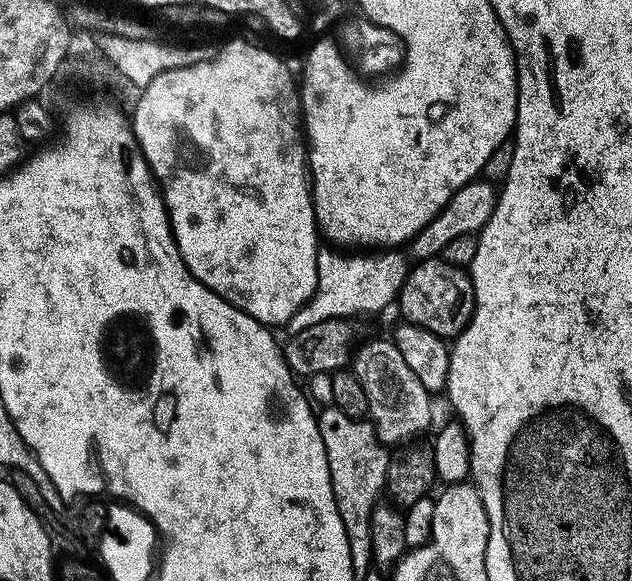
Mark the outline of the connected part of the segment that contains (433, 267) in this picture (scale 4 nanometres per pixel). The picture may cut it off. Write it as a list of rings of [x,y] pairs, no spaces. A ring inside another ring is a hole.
[[[440,257],[423,259],[410,266],[399,296],[400,305],[400,318],[404,322],[419,325],[446,341],[456,339],[463,333],[463,329],[467,329],[473,310],[477,307],[475,289],[468,270],[451,265]]]

